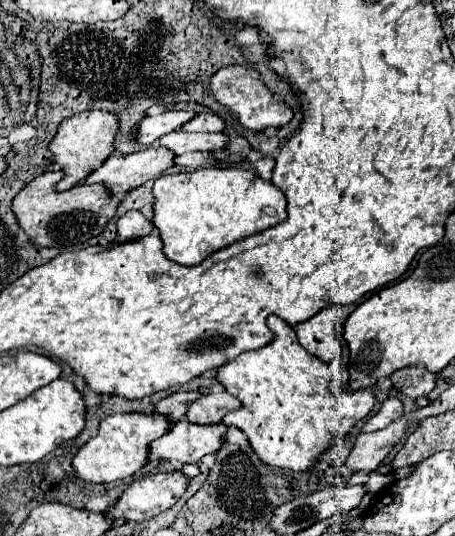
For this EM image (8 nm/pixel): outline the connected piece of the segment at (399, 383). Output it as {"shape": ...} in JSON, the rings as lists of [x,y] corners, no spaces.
{"shape":[[[404,367],[396,371],[390,379],[398,393],[402,393],[402,397],[418,399],[426,397],[436,387],[438,375],[430,375],[430,371],[424,367]]]}

